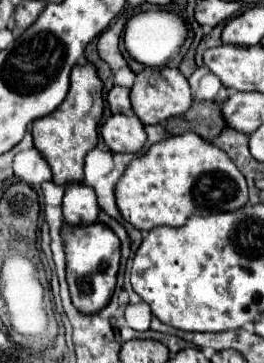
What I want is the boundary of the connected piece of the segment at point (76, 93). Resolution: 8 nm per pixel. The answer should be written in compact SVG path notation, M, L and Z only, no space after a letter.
M77 63L71 71L69 93L65 101L49 115L33 121L33 139L35 147L43 153L53 171L53 181L57 185L67 185L83 179L83 159L89 149L99 141L97 127L103 117L103 81L97 75L93 63Z

